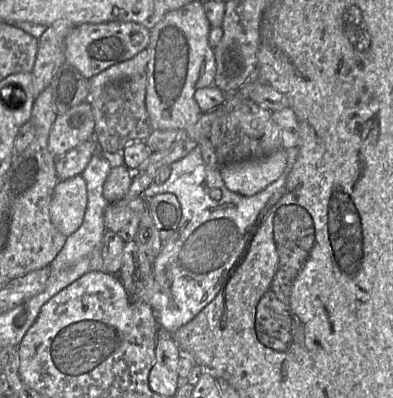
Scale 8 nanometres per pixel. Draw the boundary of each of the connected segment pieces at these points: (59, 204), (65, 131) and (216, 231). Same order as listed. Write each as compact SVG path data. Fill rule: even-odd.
M81 175L59 180L50 201L51 221L67 237L81 226L86 206L87 188Z
M87 100L57 114L49 133L49 149L55 157L61 157L81 142L94 137L94 128L94 114Z
M199 146L195 147L185 157L172 163L169 178L162 184L152 182L144 190L143 196L149 199L157 194L173 193L180 203L181 220L172 237L163 242L162 249L156 257L149 275L135 281L134 291L130 293L132 300L148 304L152 308L158 324L171 334L190 322L216 297L243 259L264 207L269 199L286 183L298 153L298 147L287 148L287 164L281 176L264 190L252 196L242 196L230 191L223 182L220 169L206 168ZM215 188L222 192L222 197L219 200L214 200L210 196L210 191Z

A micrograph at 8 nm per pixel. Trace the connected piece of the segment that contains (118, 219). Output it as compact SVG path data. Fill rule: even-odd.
M143 196L132 200L122 198L109 203L103 215L106 230L114 231L124 242L134 240L141 215L146 208L147 202Z

